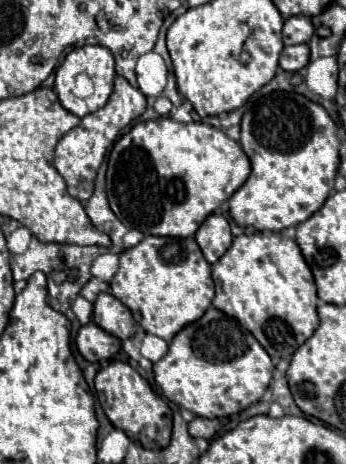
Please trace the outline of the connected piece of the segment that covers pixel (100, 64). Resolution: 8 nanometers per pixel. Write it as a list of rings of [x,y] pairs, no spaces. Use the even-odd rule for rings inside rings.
[[[82,46],[82,48],[74,48],[64,58],[60,68],[56,70],[54,90],[58,92],[58,98],[66,110],[84,118],[86,114],[96,112],[98,108],[102,108],[108,102],[108,98],[114,90],[114,76],[116,76],[114,58],[112,58],[112,52],[108,48],[104,48],[104,46]]]

